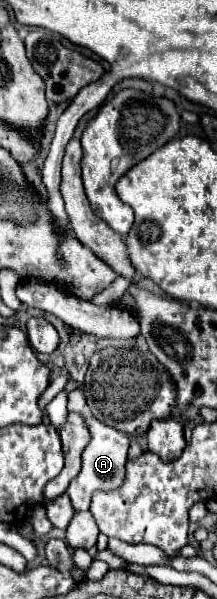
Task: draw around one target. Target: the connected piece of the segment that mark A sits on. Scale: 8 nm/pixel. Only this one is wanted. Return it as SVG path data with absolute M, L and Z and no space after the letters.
M87 416L87 418L89 418L89 430L93 432L93 438L83 452L83 468L81 468L79 476L75 480L71 480L71 484L67 488L67 494L77 512L89 510L91 496L95 490L115 490L117 486L121 486L121 482L125 478L125 460L127 460L127 448L129 448L129 434L115 430L115 428L99 422L93 416Z

